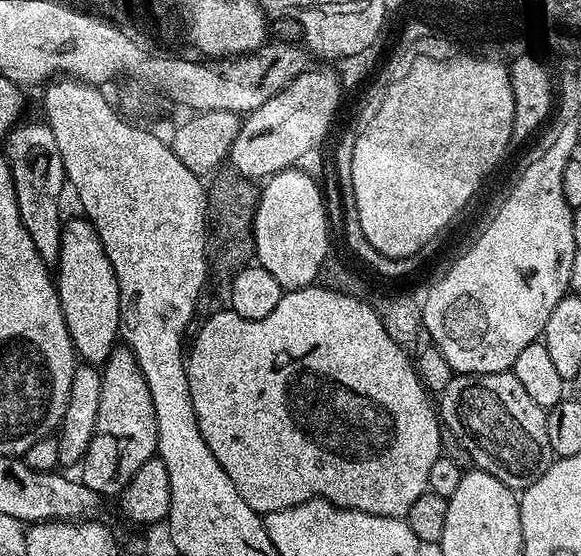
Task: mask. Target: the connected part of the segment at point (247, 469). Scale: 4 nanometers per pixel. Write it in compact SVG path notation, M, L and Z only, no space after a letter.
M318 283L305 289L284 292L277 307L273 307L273 311L265 315L265 319L245 319L231 308L223 307L220 313L213 314L200 327L199 334L192 345L190 342L189 352L185 357L189 395L193 395L193 411L197 427L201 431L201 439L209 443L209 451L213 451L217 463L221 463L225 475L233 479L233 487L241 491L241 499L245 499L245 503L249 503L249 507L253 507L257 514L266 515L306 501L322 499L332 501L340 509L356 509L362 513L372 513L375 517L406 518L409 507L413 507L413 503L417 503L417 499L428 492L429 471L441 456L442 449L439 448L443 445L444 437L436 406L430 401L432 398L428 390L423 388L412 358L410 361L407 356L408 350L402 349L389 337L371 303L325 289Z

